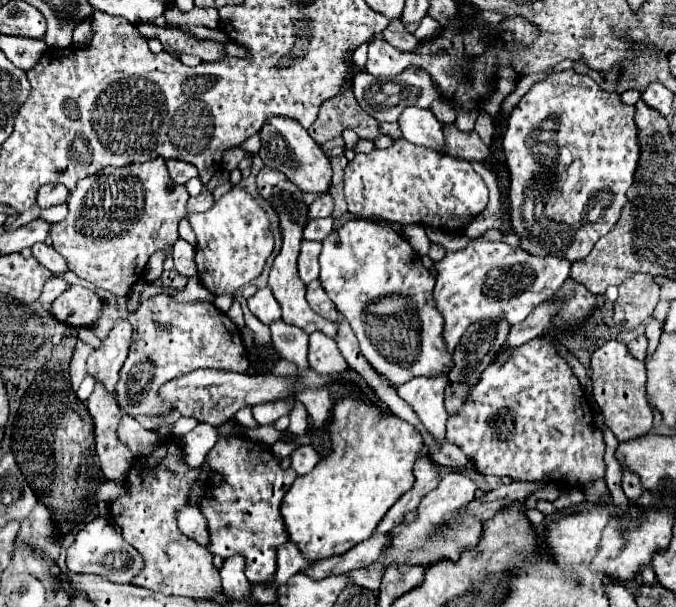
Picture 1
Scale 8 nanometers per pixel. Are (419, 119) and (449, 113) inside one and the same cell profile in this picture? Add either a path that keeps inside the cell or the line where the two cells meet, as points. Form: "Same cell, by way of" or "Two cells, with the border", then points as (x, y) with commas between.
Two cells, with the border (429, 109), (435, 114), (435, 117), (438, 118), (440, 122), (443, 122), (443, 124)

